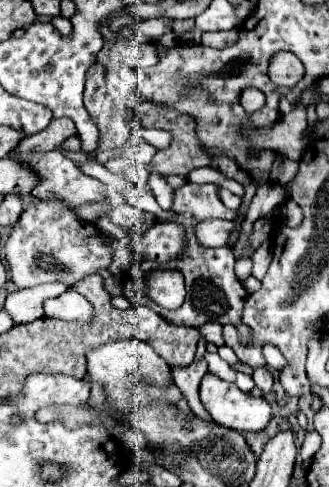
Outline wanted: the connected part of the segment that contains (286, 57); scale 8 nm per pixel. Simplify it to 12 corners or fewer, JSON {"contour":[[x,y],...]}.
{"contour":[[278,52],[270,62],[270,80],[294,88],[302,76],[302,62],[290,52]]}

